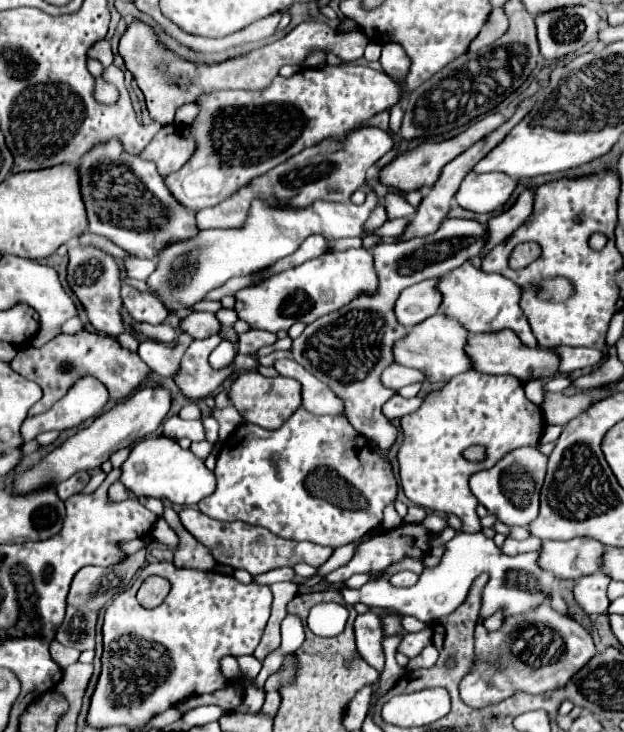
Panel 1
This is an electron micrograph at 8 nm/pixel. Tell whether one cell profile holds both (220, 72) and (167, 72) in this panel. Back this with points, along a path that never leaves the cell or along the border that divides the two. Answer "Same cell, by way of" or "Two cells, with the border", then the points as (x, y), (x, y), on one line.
Same cell, by way of (191, 71)

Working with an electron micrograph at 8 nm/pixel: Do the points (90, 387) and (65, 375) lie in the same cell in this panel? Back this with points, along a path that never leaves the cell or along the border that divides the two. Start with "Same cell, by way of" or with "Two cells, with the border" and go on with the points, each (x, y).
Two cells, with the border (48, 411), (69, 392), (74, 382), (86, 376), (95, 377), (95, 379), (101, 381), (107, 388), (110, 397)

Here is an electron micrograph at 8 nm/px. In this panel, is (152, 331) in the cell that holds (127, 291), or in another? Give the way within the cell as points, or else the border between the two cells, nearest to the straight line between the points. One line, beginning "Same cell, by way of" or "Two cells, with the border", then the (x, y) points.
Two cells, with the border (124, 310), (127, 310), (128, 316), (131, 316), (132, 320), (138, 321), (139, 323), (150, 323), (151, 325), (158, 325), (159, 323), (166, 322)

